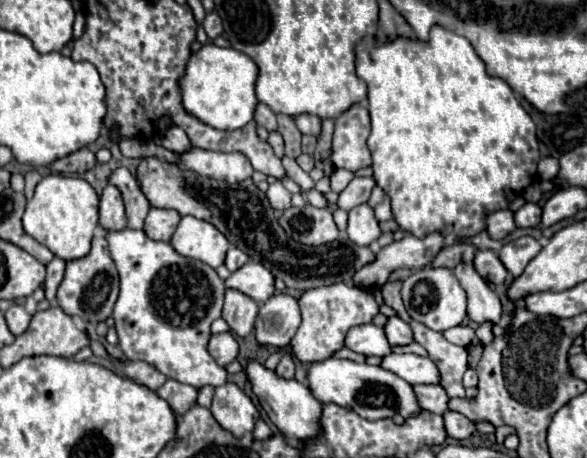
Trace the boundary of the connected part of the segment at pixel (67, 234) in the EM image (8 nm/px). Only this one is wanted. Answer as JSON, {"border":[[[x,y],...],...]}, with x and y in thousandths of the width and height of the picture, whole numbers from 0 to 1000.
{"border":[[[82,380],[65,397],[37,485],[41,507],[75,533],[92,559],[112,572],[140,563],[153,550],[153,528],[167,493],[167,424],[133,384]]]}

